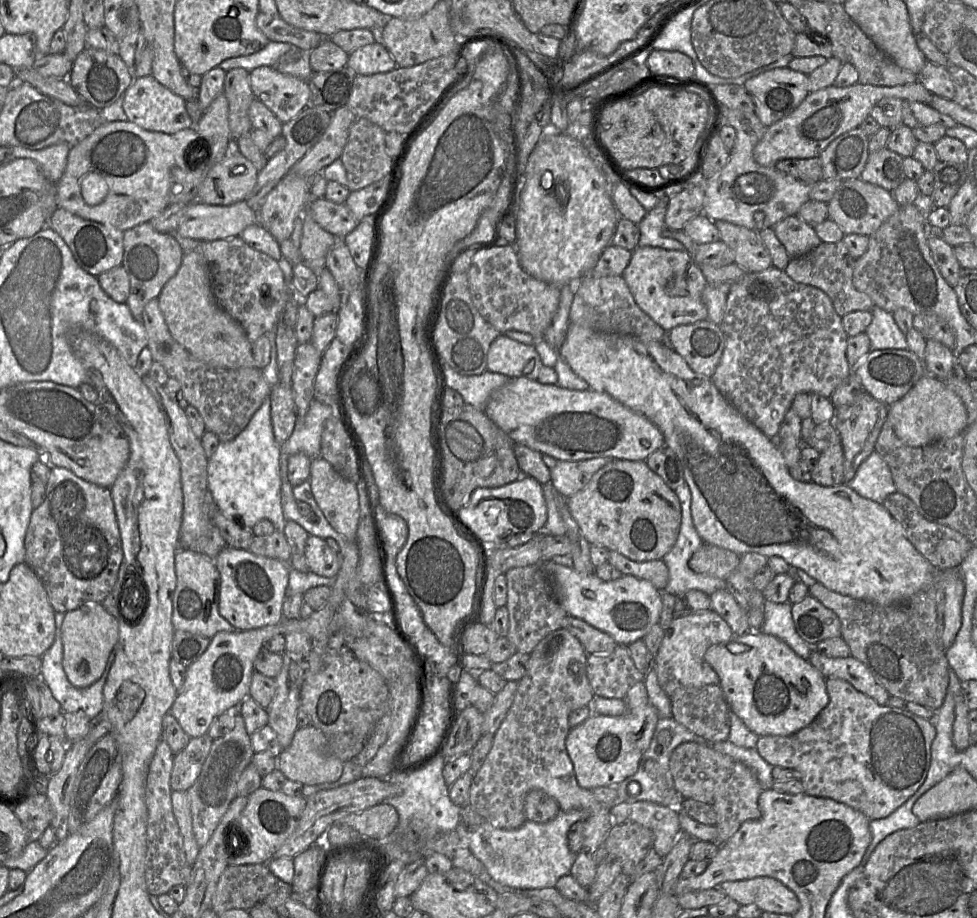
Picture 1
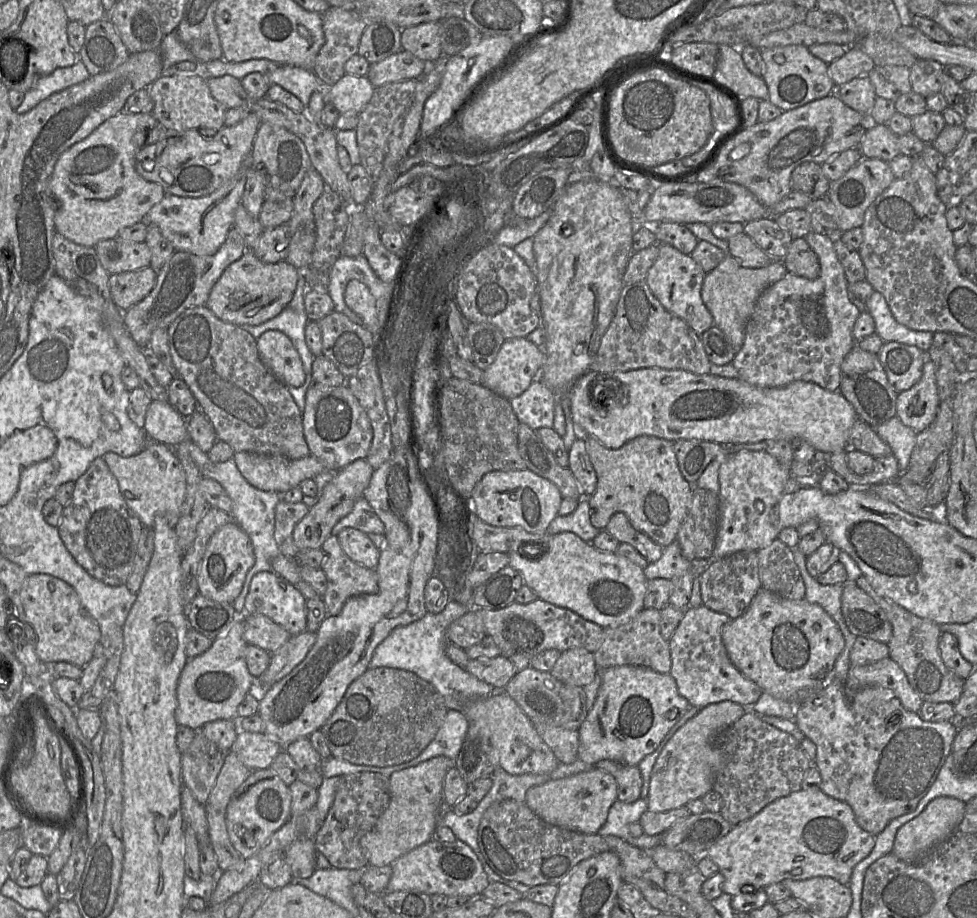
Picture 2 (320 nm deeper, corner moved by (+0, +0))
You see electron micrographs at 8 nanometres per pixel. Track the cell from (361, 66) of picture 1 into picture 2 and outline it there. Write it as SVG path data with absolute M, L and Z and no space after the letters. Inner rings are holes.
M402 49L384 60L371 63L366 76L377 88L386 83L417 79L424 73L425 66L423 60Z

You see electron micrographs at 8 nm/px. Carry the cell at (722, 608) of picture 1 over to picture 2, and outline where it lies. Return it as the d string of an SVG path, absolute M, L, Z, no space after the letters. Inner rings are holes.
M741 551L721 559L712 559L699 580L704 606L724 613L730 619L738 618L748 609L757 591L761 588L757 551Z

